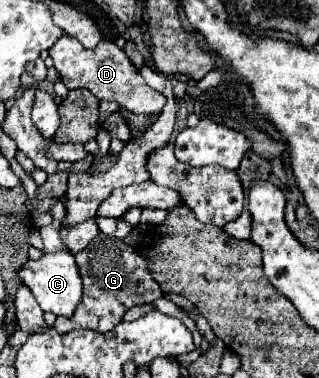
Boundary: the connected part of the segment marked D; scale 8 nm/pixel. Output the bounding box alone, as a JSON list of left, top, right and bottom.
[49,35,165,115]

